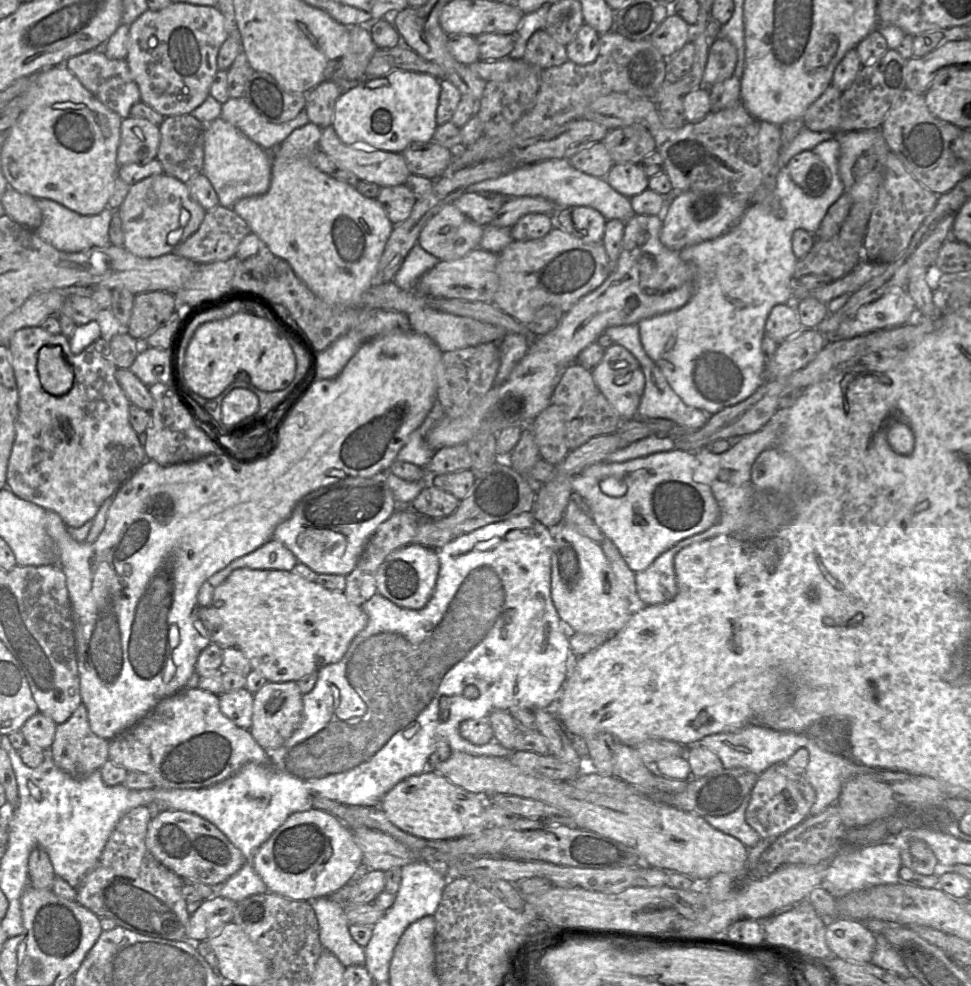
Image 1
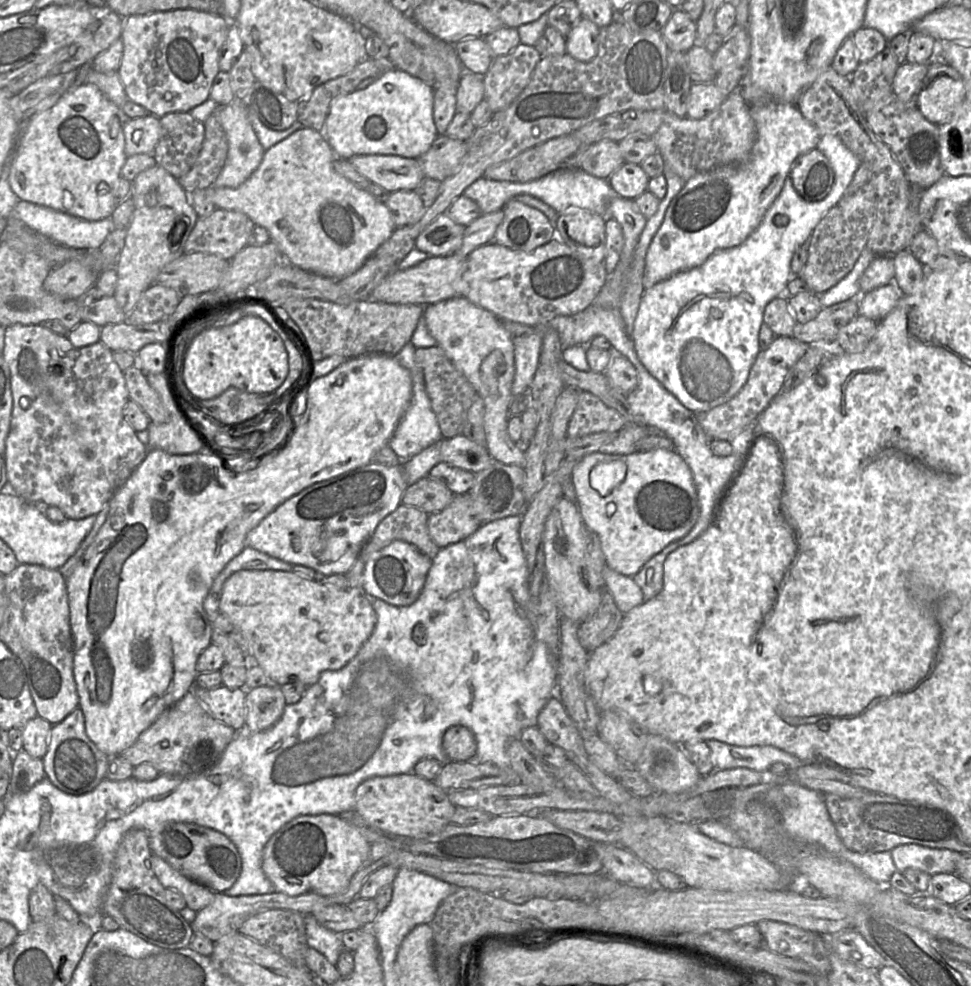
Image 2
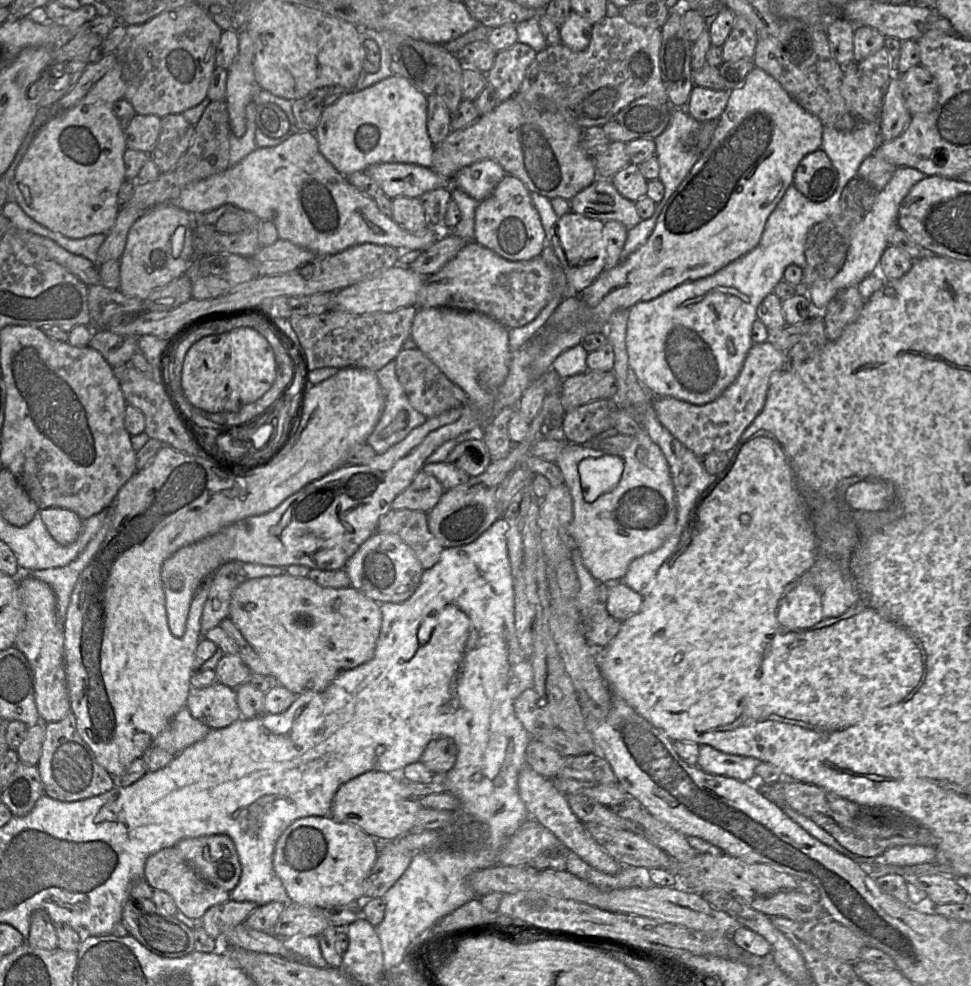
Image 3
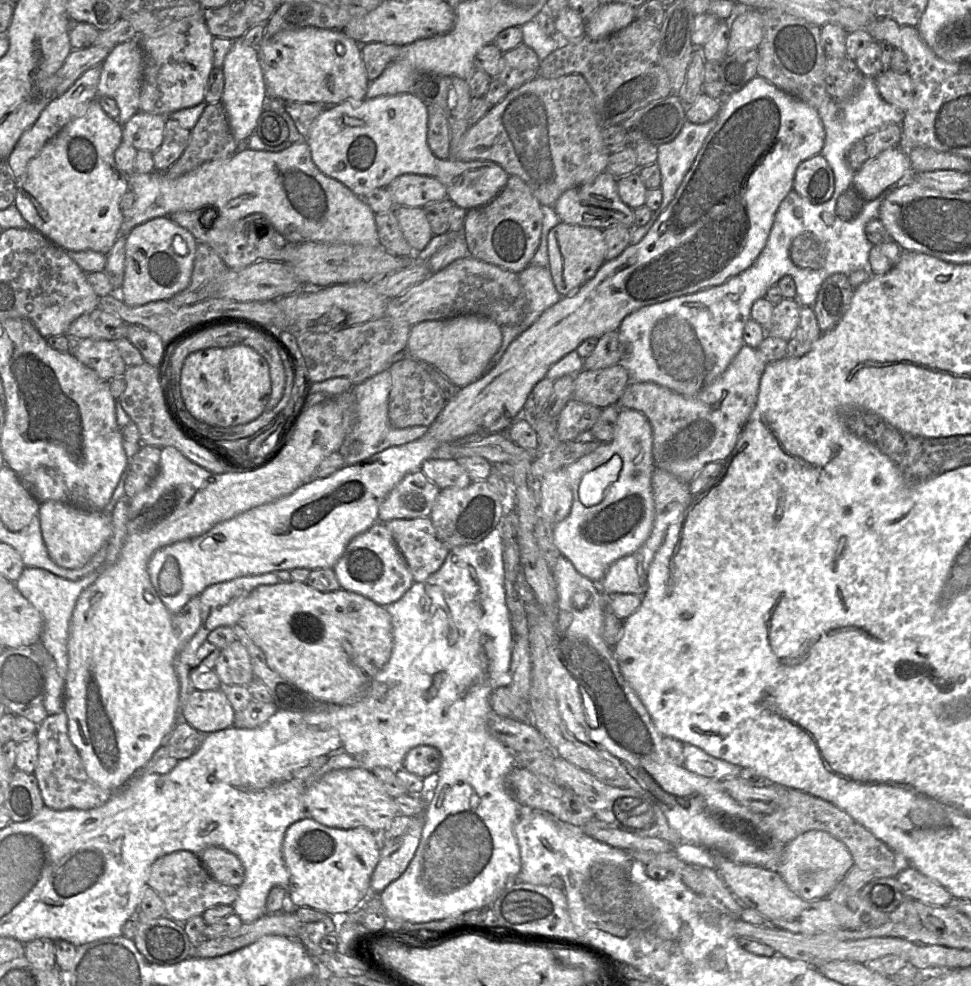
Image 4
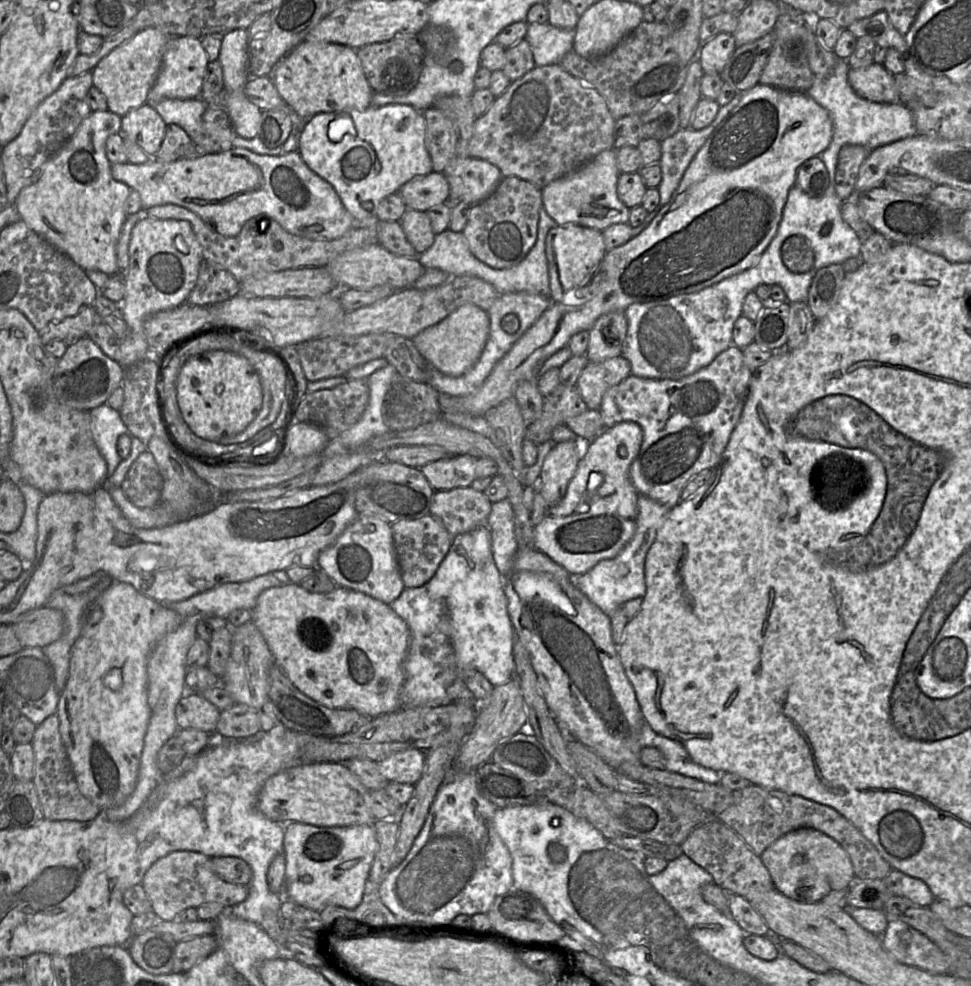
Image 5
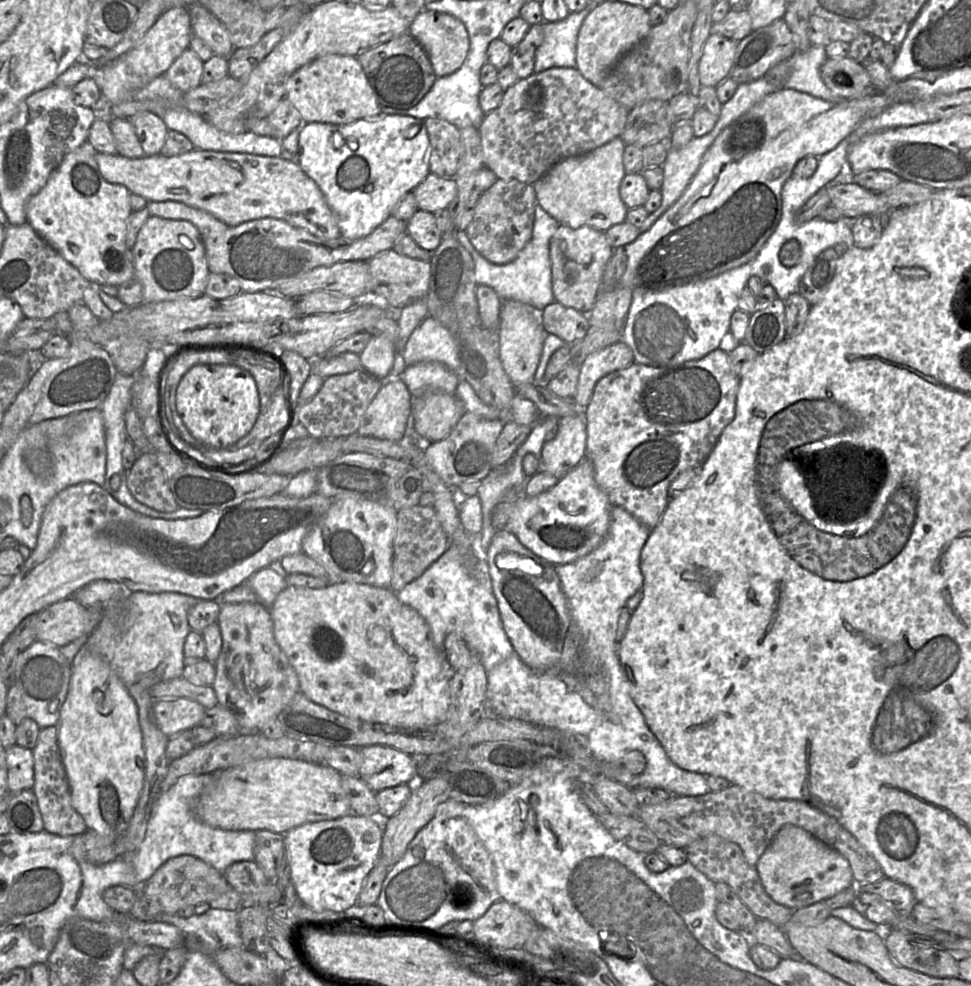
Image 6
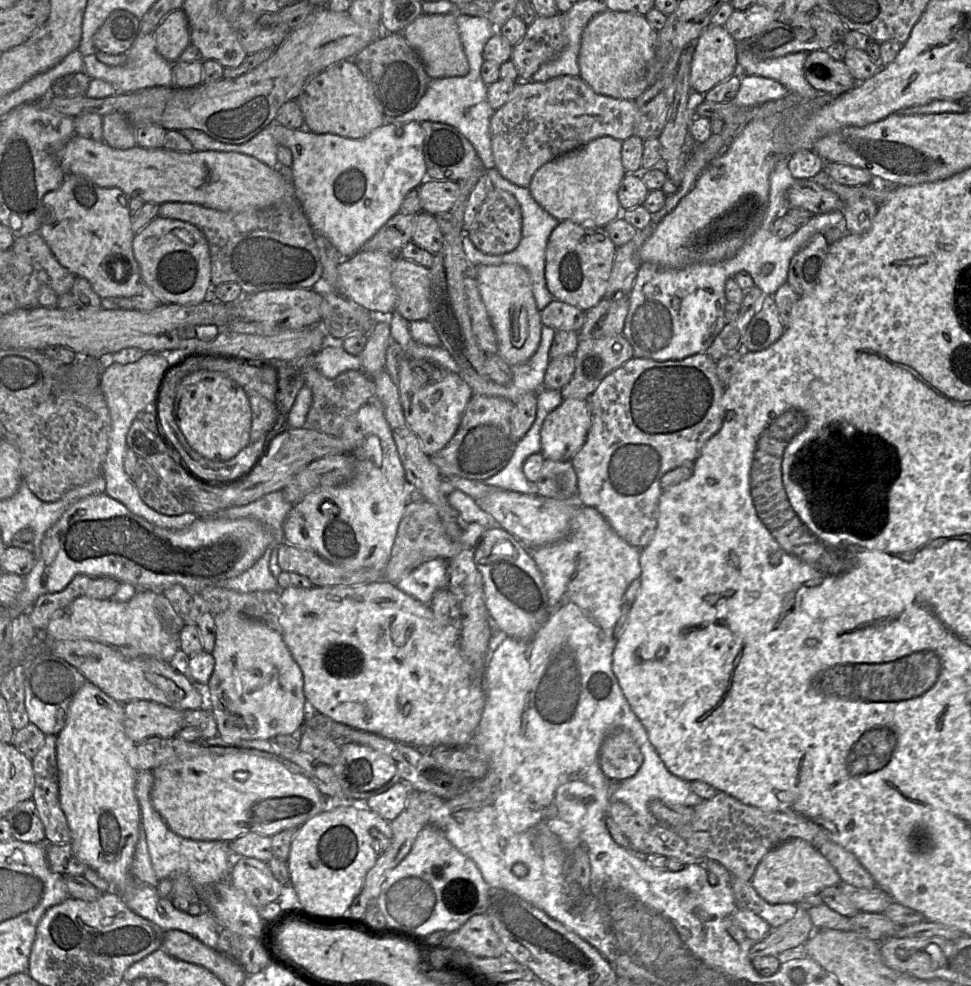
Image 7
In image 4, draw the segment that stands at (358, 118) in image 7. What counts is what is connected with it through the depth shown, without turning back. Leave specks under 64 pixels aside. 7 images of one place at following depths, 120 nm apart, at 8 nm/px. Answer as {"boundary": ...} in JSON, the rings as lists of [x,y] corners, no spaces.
{"boundary":[[[307,26],[307,27],[303,27],[303,28],[299,28],[296,30],[285,30],[285,31],[281,31],[269,38],[265,38],[265,32],[263,35],[263,39],[261,41],[261,43],[259,44],[258,48],[257,48],[257,54],[258,54],[258,59],[259,59],[259,64],[261,66],[261,69],[263,71],[263,75],[264,75],[264,80],[265,80],[265,84],[266,84],[266,90],[267,90],[267,96],[269,96],[270,98],[280,98],[283,101],[297,101],[297,102],[325,102],[325,103],[331,103],[331,104],[338,104],[341,103],[343,101],[346,100],[364,100],[366,99],[366,93],[368,90],[368,86],[369,86],[369,79],[367,77],[367,72],[366,72],[366,68],[362,59],[362,55],[361,55],[361,45],[358,44],[354,39],[350,38],[349,36],[347,36],[342,29],[325,29],[325,28],[319,28],[319,27],[314,27],[314,26]]]}

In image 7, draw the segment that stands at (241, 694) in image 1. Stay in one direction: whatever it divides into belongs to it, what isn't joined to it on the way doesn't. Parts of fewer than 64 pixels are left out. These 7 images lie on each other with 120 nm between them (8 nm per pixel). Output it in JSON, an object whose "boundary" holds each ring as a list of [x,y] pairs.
{"boundary":[[[135,700],[124,704],[124,728],[135,743],[151,737],[171,738],[182,727],[183,712],[149,700]]]}

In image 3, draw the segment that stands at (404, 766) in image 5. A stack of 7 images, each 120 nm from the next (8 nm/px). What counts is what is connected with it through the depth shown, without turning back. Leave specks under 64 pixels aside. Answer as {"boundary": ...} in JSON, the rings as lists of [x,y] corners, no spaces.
{"boundary":[[[438,736],[425,747],[420,761],[434,774],[446,773],[455,764],[458,747],[453,738]]]}

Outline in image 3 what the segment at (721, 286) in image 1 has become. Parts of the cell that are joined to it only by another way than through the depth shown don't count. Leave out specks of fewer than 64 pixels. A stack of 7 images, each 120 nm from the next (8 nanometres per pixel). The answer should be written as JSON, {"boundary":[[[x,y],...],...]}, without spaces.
{"boundary":[[[878,121],[859,122],[858,126],[852,131],[841,131],[832,127],[824,127],[822,134],[821,150],[823,150],[827,154],[833,166],[836,168],[838,174],[838,185],[834,194],[830,198],[823,202],[813,202],[809,200],[807,197],[805,197],[794,186],[794,184],[792,184],[787,189],[784,196],[782,197],[776,208],[769,216],[760,243],[751,252],[731,262],[723,269],[719,270],[718,272],[711,276],[691,282],[686,282],[676,287],[675,289],[658,296],[655,299],[652,299],[650,301],[638,302],[629,309],[629,317],[627,321],[626,330],[626,349],[628,354],[629,367],[632,376],[634,376],[639,381],[639,383],[653,395],[653,397],[671,397],[685,401],[693,405],[705,405],[717,399],[736,380],[737,376],[739,375],[743,367],[743,363],[749,350],[754,345],[751,339],[751,333],[753,324],[757,320],[757,309],[759,305],[765,299],[766,296],[774,292],[774,289],[777,286],[777,284],[783,280],[784,272],[788,266],[795,264],[801,267],[803,270],[805,270],[807,262],[804,250],[805,241],[809,230],[814,225],[826,220],[830,216],[840,213],[840,197],[843,189],[851,179],[857,177],[858,169],[861,163],[869,155],[873,154],[873,152],[877,149],[879,145],[880,145],[880,128]]]}

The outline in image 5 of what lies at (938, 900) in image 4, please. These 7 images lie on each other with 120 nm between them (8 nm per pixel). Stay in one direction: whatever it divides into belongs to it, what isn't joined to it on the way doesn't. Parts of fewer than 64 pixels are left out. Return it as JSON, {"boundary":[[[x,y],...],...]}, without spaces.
{"boundary":[[[892,870],[883,881],[893,896],[908,898],[919,906],[928,907],[936,899],[923,880],[899,870]]]}

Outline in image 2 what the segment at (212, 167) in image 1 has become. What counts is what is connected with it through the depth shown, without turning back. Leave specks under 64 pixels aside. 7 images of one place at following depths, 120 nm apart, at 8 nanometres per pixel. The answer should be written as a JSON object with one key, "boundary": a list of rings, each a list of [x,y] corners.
{"boundary":[[[234,99],[227,106],[220,107],[218,116],[228,141],[228,153],[219,176],[210,188],[237,188],[259,167],[265,150],[261,146],[248,119],[249,107],[245,99]]]}

